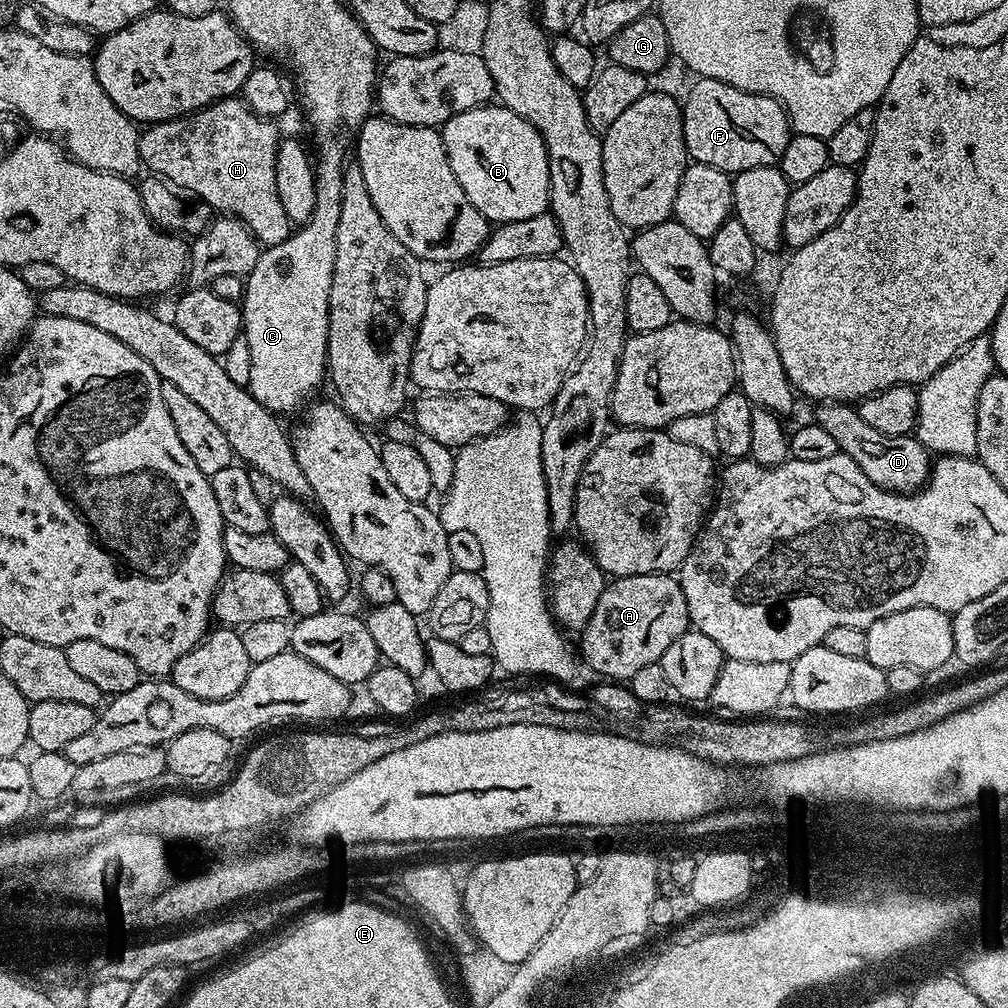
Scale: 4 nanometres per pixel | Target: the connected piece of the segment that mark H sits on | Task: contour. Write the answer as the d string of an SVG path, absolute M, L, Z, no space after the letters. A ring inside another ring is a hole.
M243 99L215 100L187 116L175 116L173 120L162 120L159 124L145 127L140 132L140 163L149 173L168 181L177 189L185 193L193 192L196 195L193 197L199 203L207 204L209 209L220 214L237 216L255 234L261 245L277 244L292 235L294 225L286 218L282 202L278 202L274 162L282 133L272 124L275 123L269 117L253 112Z

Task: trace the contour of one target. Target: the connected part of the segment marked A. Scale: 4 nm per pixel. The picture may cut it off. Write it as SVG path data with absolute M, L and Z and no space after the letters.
M655 572L641 576L621 576L613 579L605 587L602 598L598 598L598 606L590 614L584 624L580 637L579 655L600 675L612 682L627 682L642 666L657 663L666 654L666 650L679 636L689 631L690 621L686 594L682 594L682 586L675 575Z

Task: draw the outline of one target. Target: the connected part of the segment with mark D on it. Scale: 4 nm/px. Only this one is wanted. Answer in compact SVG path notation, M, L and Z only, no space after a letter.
M820 402L815 405L815 423L822 426L838 442L843 455L854 458L854 462L878 486L887 492L911 494L920 491L932 475L933 457L921 440L911 436L887 436L878 434L874 426L862 422L859 411L848 402Z

